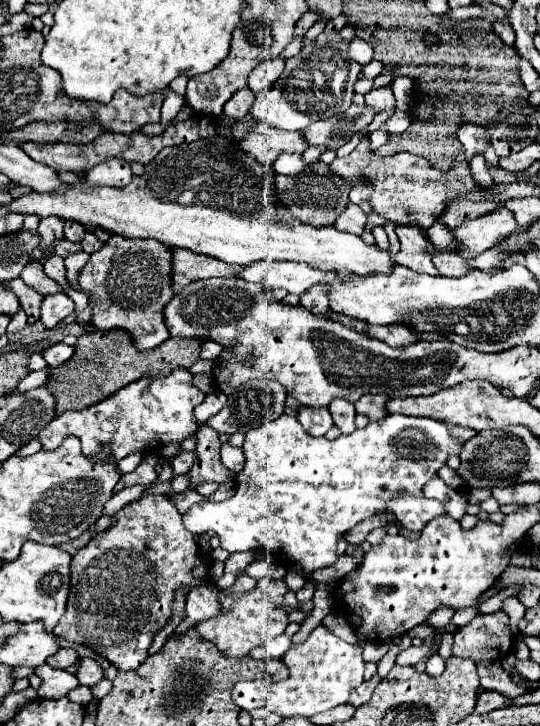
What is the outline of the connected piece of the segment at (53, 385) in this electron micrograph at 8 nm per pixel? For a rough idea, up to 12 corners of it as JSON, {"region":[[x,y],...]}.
{"region":[[128,333],[78,337],[48,367],[56,417],[198,361],[200,339],[140,353]]}

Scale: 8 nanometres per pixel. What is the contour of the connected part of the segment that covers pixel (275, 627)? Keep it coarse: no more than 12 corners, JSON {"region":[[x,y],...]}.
{"region":[[260,587],[220,593],[220,615],[196,623],[224,657],[282,635],[286,611]]}

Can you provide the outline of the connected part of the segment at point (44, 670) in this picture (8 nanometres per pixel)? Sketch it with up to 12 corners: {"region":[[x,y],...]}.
{"region":[[38,665],[34,673],[42,679],[38,697],[64,697],[76,687],[68,671]]}

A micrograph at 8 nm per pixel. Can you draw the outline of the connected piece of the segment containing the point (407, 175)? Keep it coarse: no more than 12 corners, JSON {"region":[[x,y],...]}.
{"region":[[368,139],[330,169],[370,181],[398,225],[432,225],[454,199],[486,201],[464,153],[442,173],[424,157],[376,157]]}

